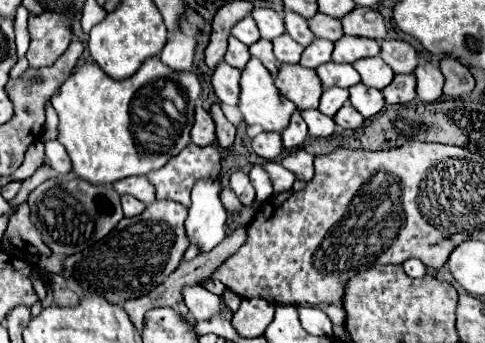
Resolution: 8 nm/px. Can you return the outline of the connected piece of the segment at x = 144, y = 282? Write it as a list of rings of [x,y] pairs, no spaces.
[[[154,201],[136,217],[124,217],[108,237],[84,253],[64,259],[62,277],[80,283],[84,293],[102,295],[108,303],[124,303],[158,287],[182,261],[188,249],[184,219],[188,209],[176,201]]]

